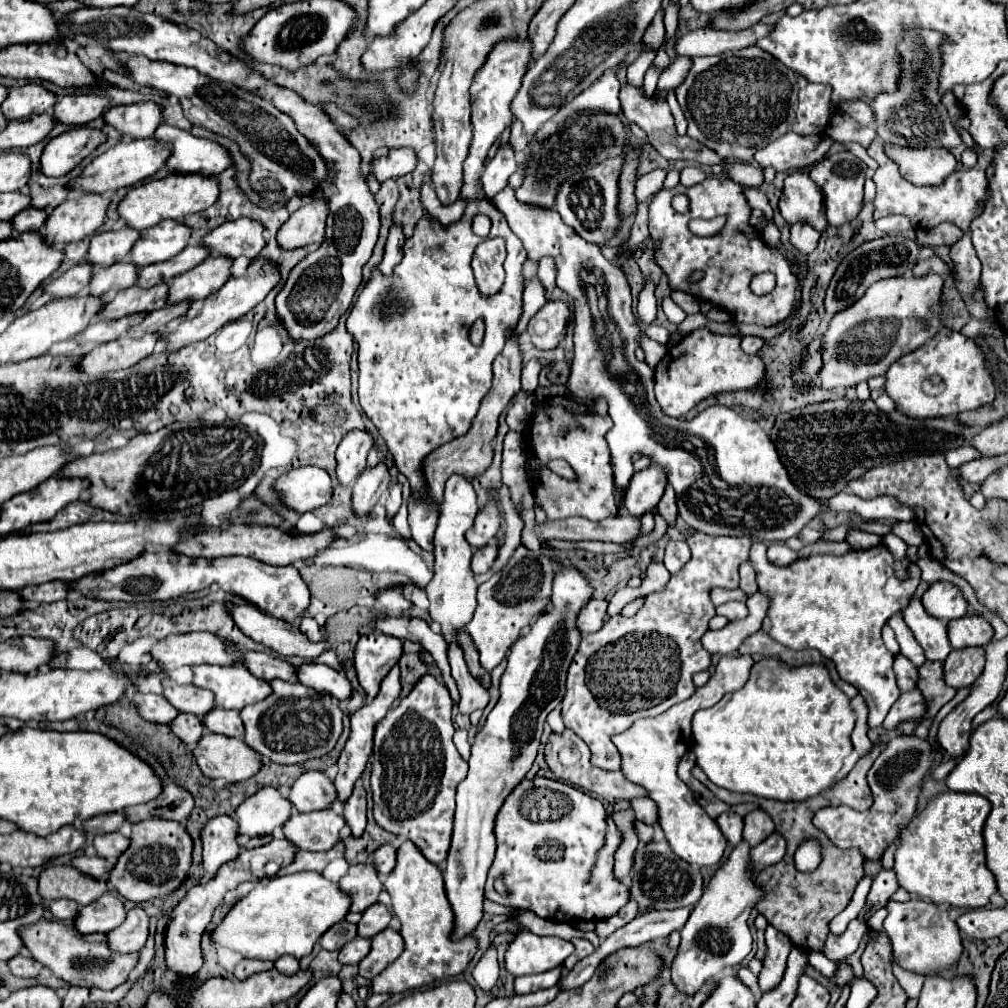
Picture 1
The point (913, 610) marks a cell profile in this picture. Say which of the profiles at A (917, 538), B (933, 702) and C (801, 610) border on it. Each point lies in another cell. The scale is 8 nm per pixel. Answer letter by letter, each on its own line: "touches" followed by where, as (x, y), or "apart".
A: apart
B: touches (934, 660)
C: touches (907, 605)

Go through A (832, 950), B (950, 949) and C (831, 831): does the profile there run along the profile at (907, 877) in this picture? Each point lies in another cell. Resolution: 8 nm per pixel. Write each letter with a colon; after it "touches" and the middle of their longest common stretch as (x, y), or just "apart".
A: apart
B: touches (925, 899)
C: touches (907, 825)

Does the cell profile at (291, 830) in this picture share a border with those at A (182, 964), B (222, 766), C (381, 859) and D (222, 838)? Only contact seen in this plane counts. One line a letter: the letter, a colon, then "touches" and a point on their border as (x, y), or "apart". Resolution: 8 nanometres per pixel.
A: touches (291, 842)
B: apart
C: apart
D: apart

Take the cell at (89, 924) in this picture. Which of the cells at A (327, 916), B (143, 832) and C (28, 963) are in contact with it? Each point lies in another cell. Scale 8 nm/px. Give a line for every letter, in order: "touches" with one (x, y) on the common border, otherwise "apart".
A: apart
B: touches (117, 893)
C: apart

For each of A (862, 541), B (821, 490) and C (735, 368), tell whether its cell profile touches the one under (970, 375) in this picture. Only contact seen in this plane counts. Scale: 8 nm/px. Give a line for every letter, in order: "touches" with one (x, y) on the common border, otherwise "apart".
A: apart
B: touches (924, 419)
C: apart

